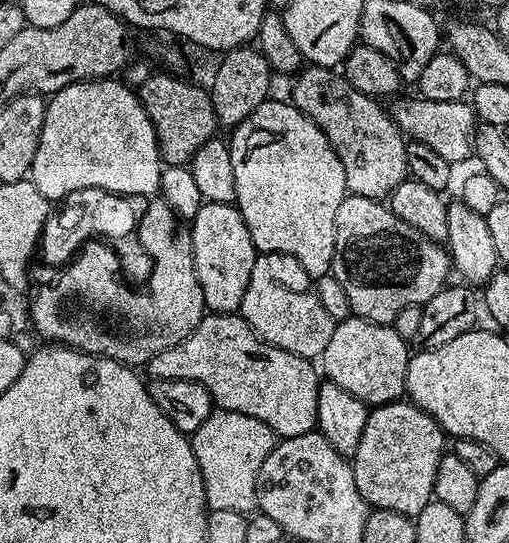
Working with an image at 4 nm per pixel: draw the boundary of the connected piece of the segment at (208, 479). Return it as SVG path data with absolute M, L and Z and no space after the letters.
M215 409L214 413L196 428L192 445L200 476L204 480L204 496L210 510L227 510L246 514L255 509L254 481L260 464L268 460L268 452L276 445L276 436L268 424L252 420L240 412Z

